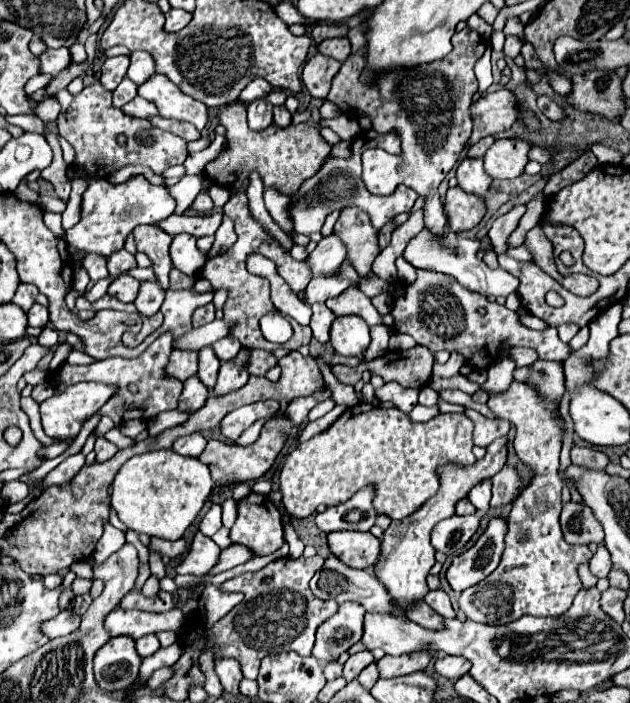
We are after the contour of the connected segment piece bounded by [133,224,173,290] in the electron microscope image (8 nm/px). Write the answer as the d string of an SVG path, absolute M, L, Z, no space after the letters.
M149 224L149 226L137 226L133 230L137 252L143 252L151 260L151 268L155 272L157 282L163 290L169 290L169 272L171 272L171 258L169 258L169 244L171 236L161 232L161 228Z

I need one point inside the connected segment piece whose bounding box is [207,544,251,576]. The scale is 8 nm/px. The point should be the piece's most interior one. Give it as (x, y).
(234, 555)

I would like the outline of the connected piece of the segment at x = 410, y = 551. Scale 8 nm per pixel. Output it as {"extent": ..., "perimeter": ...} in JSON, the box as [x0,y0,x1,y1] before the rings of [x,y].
{"extent":[375,436,507,606],"perimeter":[[[507,436],[497,438],[493,444],[487,446],[487,454],[477,460],[471,466],[461,466],[461,464],[445,464],[437,468],[437,476],[441,482],[439,492],[425,502],[415,514],[403,518],[403,520],[393,520],[391,526],[385,530],[385,536],[381,540],[381,556],[375,564],[375,576],[387,586],[389,594],[397,602],[397,606],[407,606],[417,600],[421,600],[429,588],[427,588],[427,576],[431,566],[435,564],[435,548],[431,546],[431,530],[437,522],[449,518],[455,514],[455,504],[469,494],[469,490],[479,484],[485,478],[493,478],[507,460]]]}

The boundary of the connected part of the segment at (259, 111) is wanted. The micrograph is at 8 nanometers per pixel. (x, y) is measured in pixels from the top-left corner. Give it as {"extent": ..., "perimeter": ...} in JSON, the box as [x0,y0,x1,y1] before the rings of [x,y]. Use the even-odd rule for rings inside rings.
{"extent":[247,98,273,130],"perimeter":[[[263,98],[263,100],[255,100],[247,106],[247,116],[249,116],[249,128],[251,130],[263,130],[267,126],[273,124],[273,116],[271,116],[273,106]]]}

